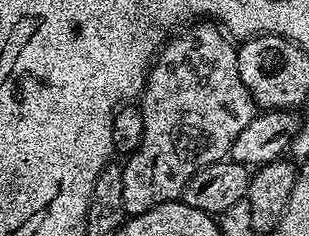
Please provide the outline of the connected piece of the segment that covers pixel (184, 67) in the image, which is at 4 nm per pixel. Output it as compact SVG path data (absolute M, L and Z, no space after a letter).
M199 19L194 23L188 24L186 27L180 28L164 44L159 50L154 61L150 62L147 70L147 81L143 85L143 91L137 101L141 118L144 120L144 135L140 141L140 145L132 150L126 158L127 162L122 162L123 178L121 179L123 198L125 198L125 211L128 215L134 215L149 211L150 208L157 207L158 204L164 204L166 201L177 201L183 196L183 189L189 183L189 179L193 179L193 175L197 171L201 171L201 167L205 167L214 161L224 160L230 154L233 147L233 141L237 135L241 134L246 126L256 115L257 106L249 95L249 91L245 87L245 83L241 83L241 75L237 71L237 45L234 40L218 24L212 23L207 19Z

